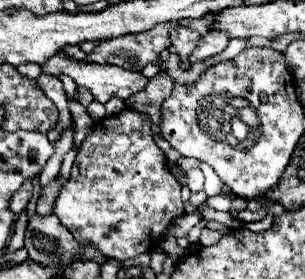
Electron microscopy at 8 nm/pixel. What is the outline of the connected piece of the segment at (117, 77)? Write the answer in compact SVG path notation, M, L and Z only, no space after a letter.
M62 52L52 56L42 70L46 74L58 76L68 74L78 86L88 88L94 94L94 100L100 104L106 104L110 98L128 100L136 92L144 90L148 84L148 78L140 72L130 72L124 68L114 66L102 66L102 64L84 64L72 58L66 58Z

